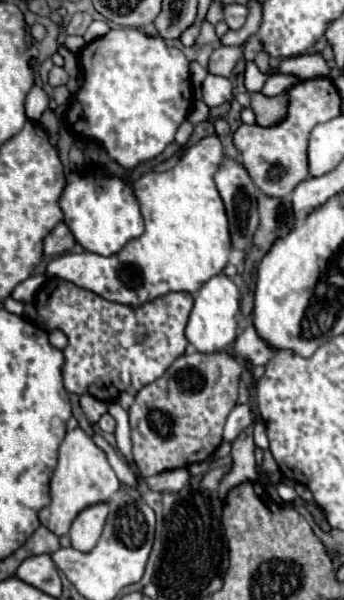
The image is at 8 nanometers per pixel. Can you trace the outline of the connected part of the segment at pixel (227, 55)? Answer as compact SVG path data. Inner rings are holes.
M222 46L214 50L208 63L208 72L222 77L229 78L236 64L243 58L241 46Z

